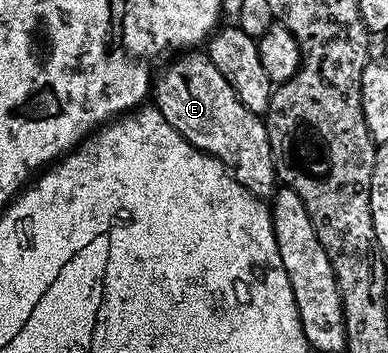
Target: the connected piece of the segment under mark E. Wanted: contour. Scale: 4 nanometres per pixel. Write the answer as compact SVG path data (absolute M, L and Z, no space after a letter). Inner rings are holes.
M184 51L179 54L177 61L172 61L164 70L157 72L154 77L154 107L196 149L201 149L204 153L209 153L211 157L216 157L228 168L238 183L242 187L249 189L255 197L261 199L271 198L278 188L278 178L276 176L276 160L272 158L272 148L268 132L264 126L261 114L252 113L244 106L242 99L234 95L234 87L226 83L222 71L214 67L212 60L208 58L204 51Z

